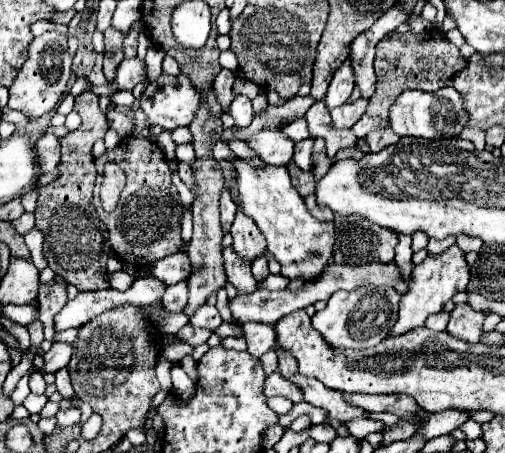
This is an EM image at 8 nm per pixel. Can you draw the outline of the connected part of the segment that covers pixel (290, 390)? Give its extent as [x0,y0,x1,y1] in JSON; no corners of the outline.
[264,372,304,402]

